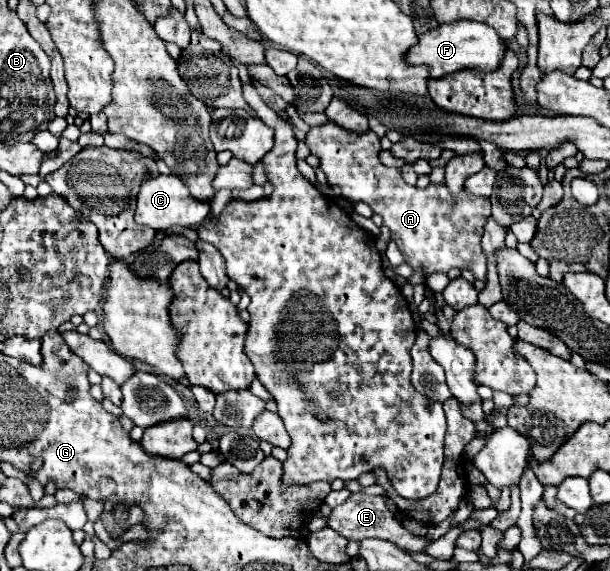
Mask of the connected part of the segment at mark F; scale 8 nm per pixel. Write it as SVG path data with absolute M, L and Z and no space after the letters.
M459 20L453 24L443 24L437 30L421 34L417 44L411 46L405 54L407 64L423 64L429 68L431 78L441 78L445 74L463 70L463 68L479 68L483 72L491 72L501 64L503 52L507 44L495 34L491 26L477 24L471 20Z

